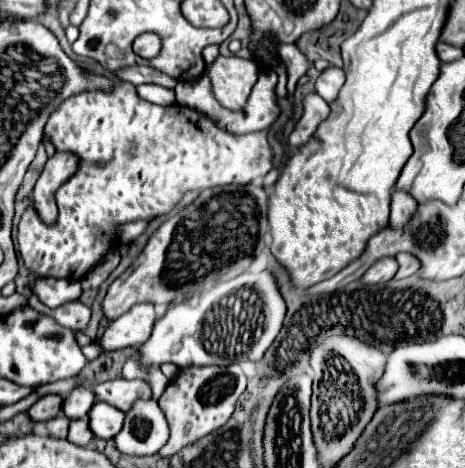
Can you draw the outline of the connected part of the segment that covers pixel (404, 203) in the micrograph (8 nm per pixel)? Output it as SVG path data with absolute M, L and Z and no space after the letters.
M395 191L391 195L391 227L403 227L417 211L417 201L407 191Z

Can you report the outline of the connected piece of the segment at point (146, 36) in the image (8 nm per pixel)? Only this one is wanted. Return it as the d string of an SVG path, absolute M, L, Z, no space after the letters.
M143 33L133 41L133 51L141 57L155 57L159 51L151 49L151 33Z

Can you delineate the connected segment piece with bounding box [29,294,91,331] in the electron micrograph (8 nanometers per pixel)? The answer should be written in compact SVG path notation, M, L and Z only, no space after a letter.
M32 294L29 298L29 305L40 313L45 313L55 319L59 325L69 327L73 331L85 329L87 323L89 323L89 317L91 317L91 309L87 305L83 305L81 301L77 301L77 303L65 303L63 307L50 309L43 305L36 295Z

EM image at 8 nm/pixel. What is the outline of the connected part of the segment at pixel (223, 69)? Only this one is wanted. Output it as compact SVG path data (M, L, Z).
M235 55L231 57L217 57L209 67L207 75L211 79L211 91L215 99L231 109L239 111L245 107L247 97L257 81L259 69L257 65L249 59L239 59Z

